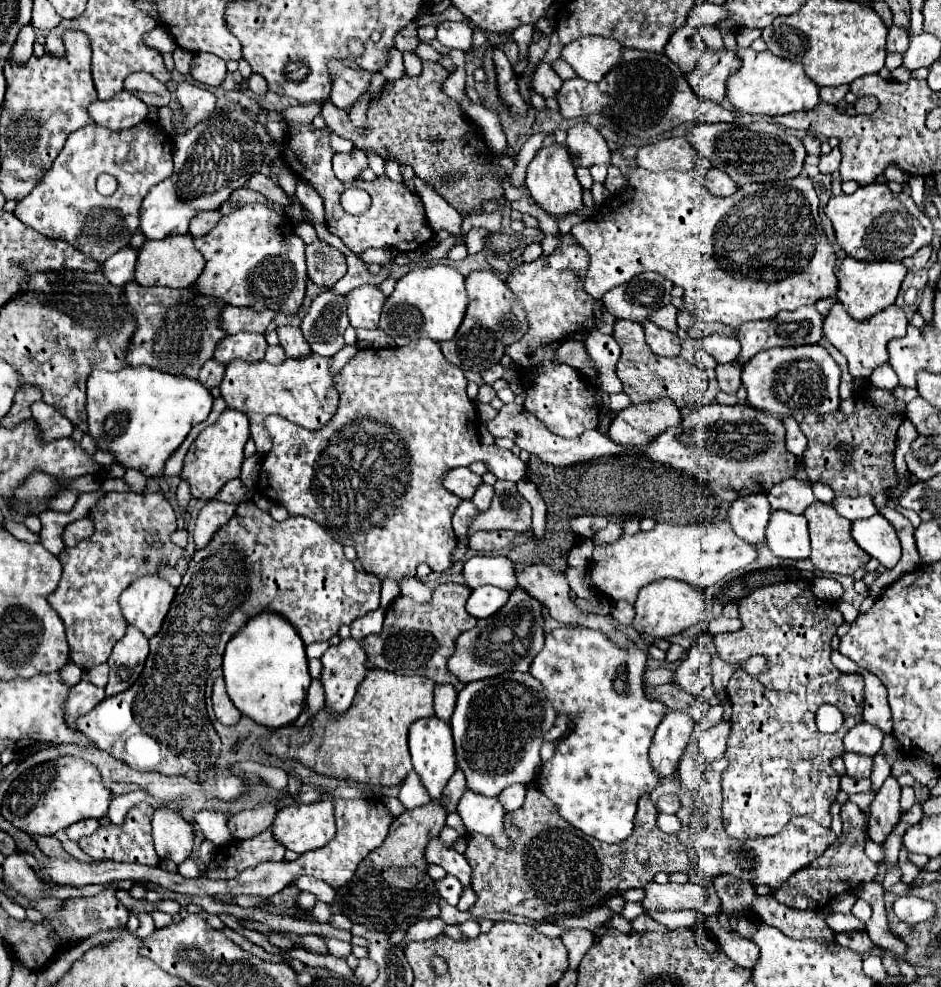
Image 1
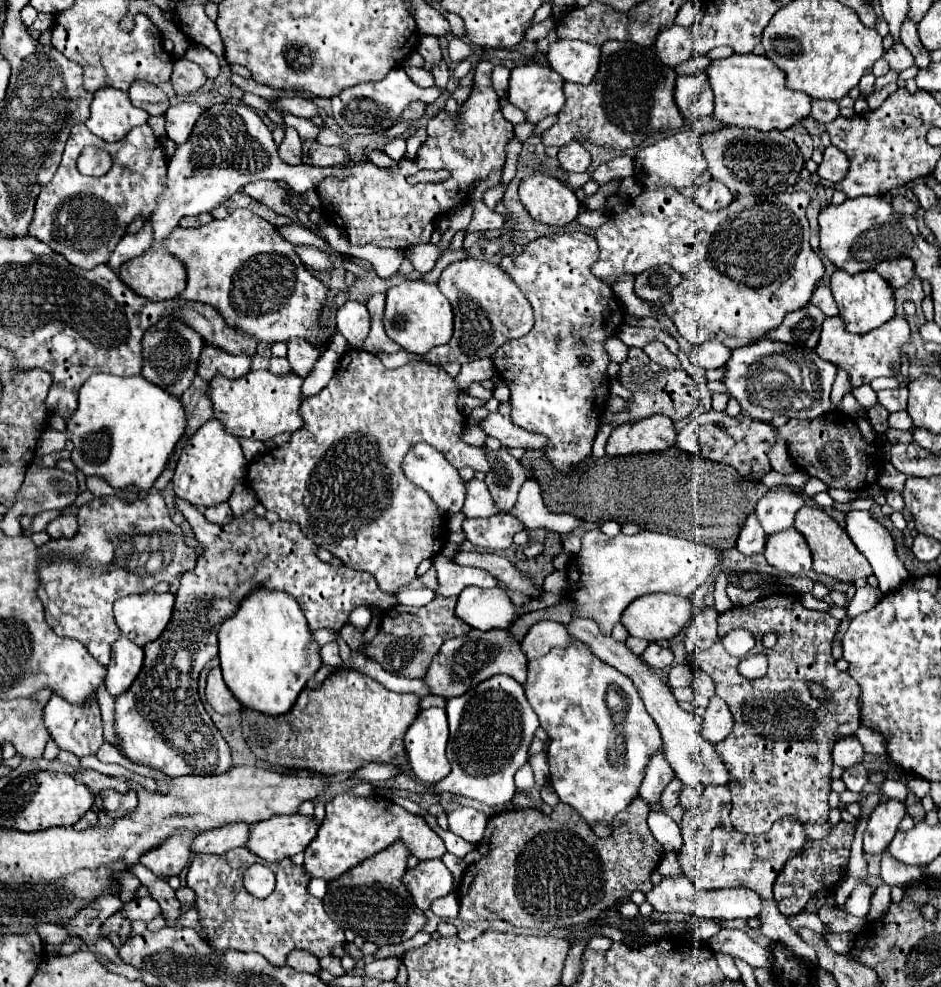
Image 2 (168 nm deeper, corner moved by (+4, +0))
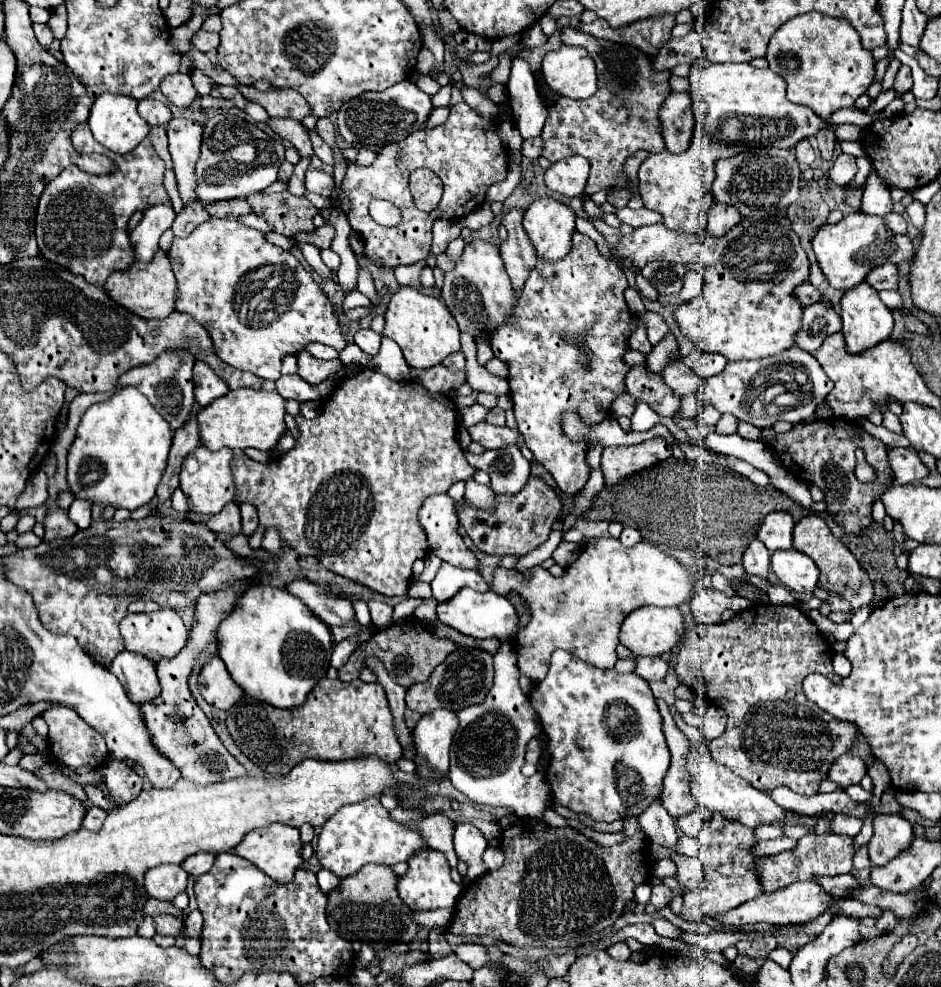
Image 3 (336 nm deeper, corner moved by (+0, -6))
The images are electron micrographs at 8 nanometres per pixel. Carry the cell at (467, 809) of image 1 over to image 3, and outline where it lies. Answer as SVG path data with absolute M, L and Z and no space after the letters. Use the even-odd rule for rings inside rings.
M457 825L455 835L453 835L453 843L455 843L457 859L467 863L469 881L487 873L487 865L483 863L483 851L487 847L487 841L477 827Z

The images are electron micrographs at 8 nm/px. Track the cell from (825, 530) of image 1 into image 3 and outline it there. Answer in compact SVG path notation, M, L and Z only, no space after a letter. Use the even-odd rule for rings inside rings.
M807 515L795 525L795 529L793 529L793 549L809 555L815 561L815 565L821 571L821 577L819 577L821 589L843 595L849 601L859 603L859 605L867 605L873 599L873 583L869 581L867 573L859 567L859 561L851 555L851 551L839 539L833 537L833 533L829 531L827 523L821 517Z

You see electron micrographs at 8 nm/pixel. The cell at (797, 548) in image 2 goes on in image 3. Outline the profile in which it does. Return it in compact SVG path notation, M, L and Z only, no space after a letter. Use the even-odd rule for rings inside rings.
M795 549L775 551L771 557L771 569L779 577L779 581L797 593L813 593L817 587L819 571L813 559Z

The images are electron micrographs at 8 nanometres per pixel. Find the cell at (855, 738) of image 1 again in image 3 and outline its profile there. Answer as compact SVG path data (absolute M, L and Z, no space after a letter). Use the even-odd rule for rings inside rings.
M845 753L837 759L837 763L833 763L833 767L827 773L827 779L831 779L839 789L845 789L849 785L857 785L865 777L865 773L865 763L859 757Z

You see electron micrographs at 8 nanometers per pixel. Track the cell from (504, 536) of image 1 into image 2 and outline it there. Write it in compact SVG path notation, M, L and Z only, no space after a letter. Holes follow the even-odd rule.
M493 515L487 519L465 519L463 533L469 543L481 549L501 551L511 547L513 535L521 531L523 525L513 515Z

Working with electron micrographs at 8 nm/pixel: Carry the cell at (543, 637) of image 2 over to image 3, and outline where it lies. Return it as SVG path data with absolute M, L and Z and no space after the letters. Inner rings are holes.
M597 539L595 545L589 545L585 551L581 551L579 559L573 561L561 577L553 577L547 569L543 567L533 567L531 579L527 579L523 573L515 569L497 569L493 573L493 583L491 589L499 595L507 595L509 591L517 591L531 607L531 621L525 629L517 633L517 667L519 671L529 677L533 683L539 683L547 675L549 659L555 649L565 649L571 655L599 667L599 669L613 669L617 655L615 647L619 645L619 627L623 619L635 611L637 607L643 605L657 605L657 607L679 607L683 601L691 599L693 587L695 587L695 577L693 573L669 557L665 551L649 545L649 543L637 543L635 547L627 549L619 543L619 539Z

